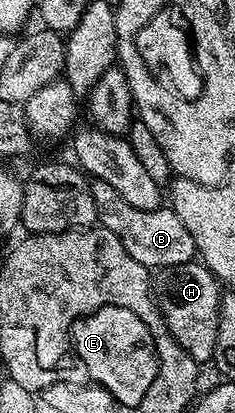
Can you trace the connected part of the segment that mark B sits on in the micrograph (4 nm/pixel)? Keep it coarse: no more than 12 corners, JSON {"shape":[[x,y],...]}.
{"shape":[[90,183],[100,227],[150,270],[190,263],[197,247],[172,207],[138,210]]}

